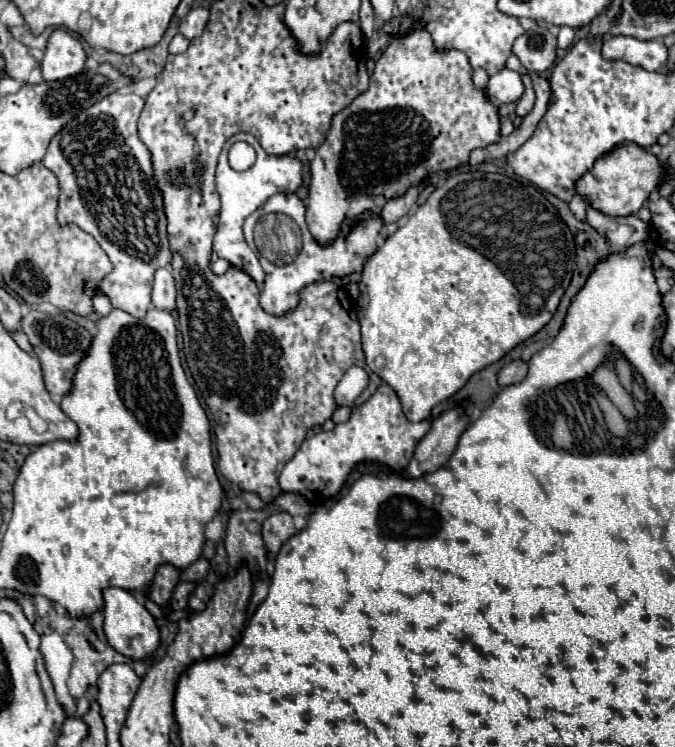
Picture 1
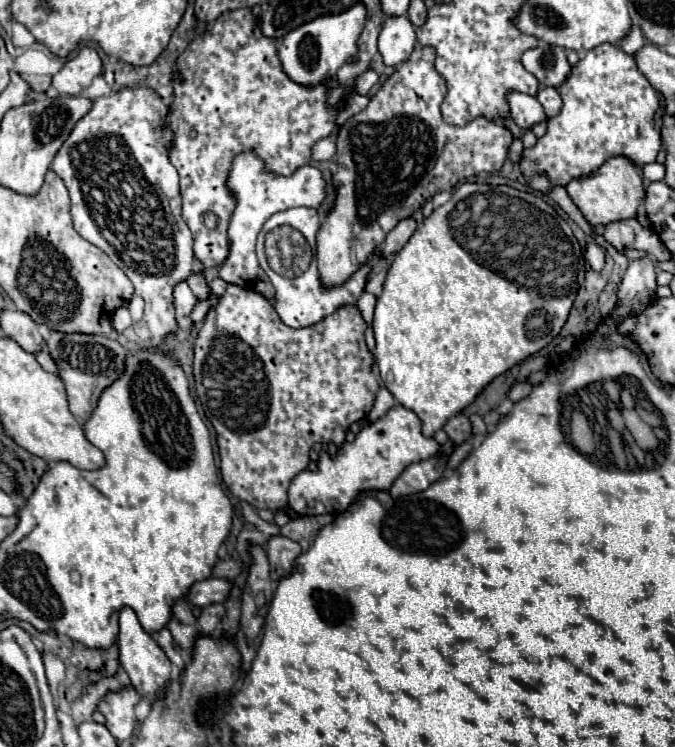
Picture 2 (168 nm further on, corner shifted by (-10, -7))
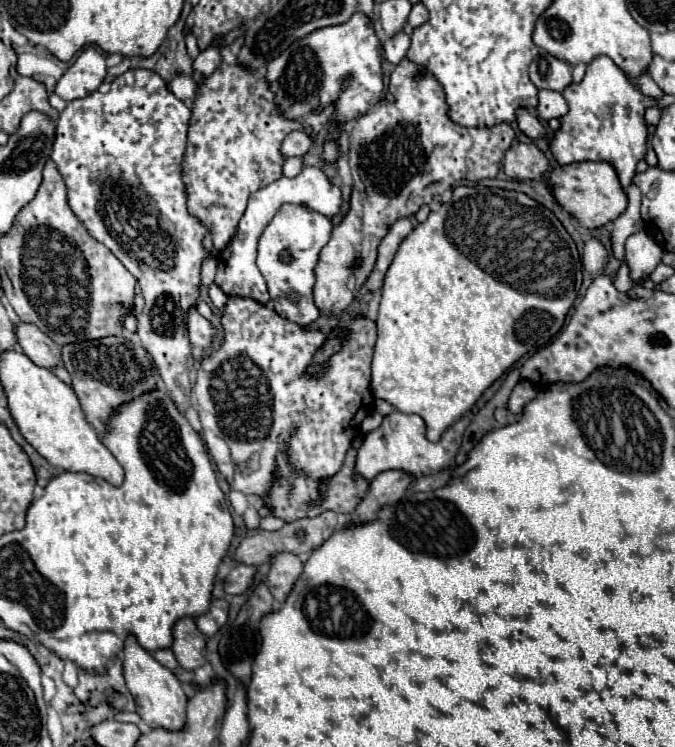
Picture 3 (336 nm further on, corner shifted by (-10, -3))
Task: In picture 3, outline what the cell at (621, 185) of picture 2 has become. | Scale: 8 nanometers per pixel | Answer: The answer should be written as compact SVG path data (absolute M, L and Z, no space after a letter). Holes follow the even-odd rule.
M574 162L568 166L558 166L550 172L550 184L554 186L558 204L576 216L578 224L586 230L602 228L604 224L616 220L628 204L628 196L618 180L618 172L610 162Z

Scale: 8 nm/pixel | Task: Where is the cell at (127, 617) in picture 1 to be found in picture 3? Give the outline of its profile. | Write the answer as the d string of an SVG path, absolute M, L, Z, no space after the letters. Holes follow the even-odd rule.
M132 634L124 642L124 678L130 694L136 700L136 712L148 726L164 726L168 730L180 730L184 726L188 698L182 690L180 680L172 670L154 660L152 654L146 652Z

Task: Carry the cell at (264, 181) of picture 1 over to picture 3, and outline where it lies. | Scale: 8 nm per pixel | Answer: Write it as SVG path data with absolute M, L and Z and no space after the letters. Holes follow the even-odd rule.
M304 166L304 170L296 178L280 178L280 180L272 182L270 186L252 194L248 200L248 208L246 208L244 216L240 218L236 236L226 246L222 256L218 258L220 264L218 264L216 284L228 296L250 296L250 298L258 300L260 304L268 304L270 294L266 288L266 280L262 280L262 274L258 272L258 266L256 266L256 248L258 248L258 238L262 236L266 224L272 220L272 216L278 212L278 208L286 202L306 204L308 208L332 218L340 210L342 198L340 198L340 188L334 186L320 168L312 168L312 166Z

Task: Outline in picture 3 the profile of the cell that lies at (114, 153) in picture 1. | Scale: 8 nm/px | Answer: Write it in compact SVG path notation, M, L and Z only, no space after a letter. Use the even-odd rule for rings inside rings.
M130 70L122 76L118 76L108 94L100 94L98 90L92 92L90 96L84 96L82 100L72 100L66 110L60 114L58 118L58 126L56 126L56 140L54 140L54 150L52 150L52 160L58 166L58 172L62 174L66 186L68 186L68 204L72 208L72 212L76 214L76 218L82 222L82 226L88 230L88 234L92 238L96 238L98 242L102 242L122 264L124 268L138 280L142 296L144 296L144 310L142 314L138 314L138 336L142 340L142 346L148 350L148 354L152 356L156 368L162 374L162 380L166 384L166 390L170 392L170 396L174 398L176 406L180 412L184 412L190 406L190 394L192 394L192 368L194 368L194 360L192 360L192 348L190 348L190 340L186 336L186 312L190 306L196 304L198 294L200 294L200 264L206 258L204 246L202 246L202 238L206 234L206 228L200 224L200 220L196 220L194 216L188 214L186 210L186 190L182 184L182 170L180 170L180 162L182 162L182 154L186 148L186 130L188 130L188 120L190 120L190 108L178 100L166 86L166 82L152 70Z

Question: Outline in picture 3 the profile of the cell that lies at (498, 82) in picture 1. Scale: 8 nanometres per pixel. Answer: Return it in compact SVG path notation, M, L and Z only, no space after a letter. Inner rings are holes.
M520 106L516 110L516 122L518 122L518 128L530 136L532 140L536 140L538 136L544 136L546 134L546 128L542 126L542 120L536 116L534 110L526 108L526 106Z

